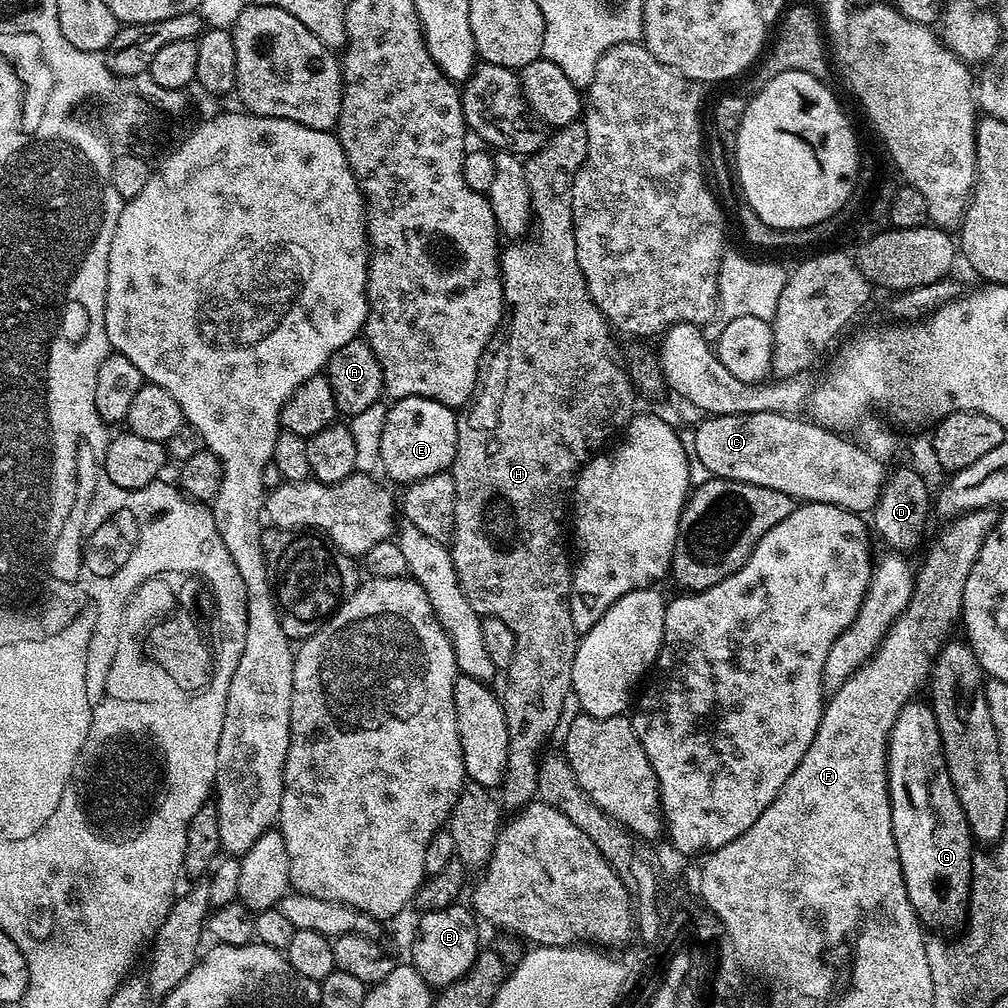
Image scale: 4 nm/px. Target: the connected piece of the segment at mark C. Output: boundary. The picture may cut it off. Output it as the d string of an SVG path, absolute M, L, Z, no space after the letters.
M777 412L758 414L734 414L733 416L708 416L696 428L694 454L721 480L737 480L754 486L766 486L770 490L782 490L793 502L809 504L833 504L857 514L871 513L884 488L885 461L872 455L859 443L843 440L839 431L823 428L811 419L799 415L787 416Z

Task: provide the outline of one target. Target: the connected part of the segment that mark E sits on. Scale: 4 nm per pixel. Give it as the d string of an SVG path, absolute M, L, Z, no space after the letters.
M421 396L395 401L386 414L386 426L382 426L382 472L399 486L407 486L430 474L449 471L456 457L460 427L457 413L442 402Z

